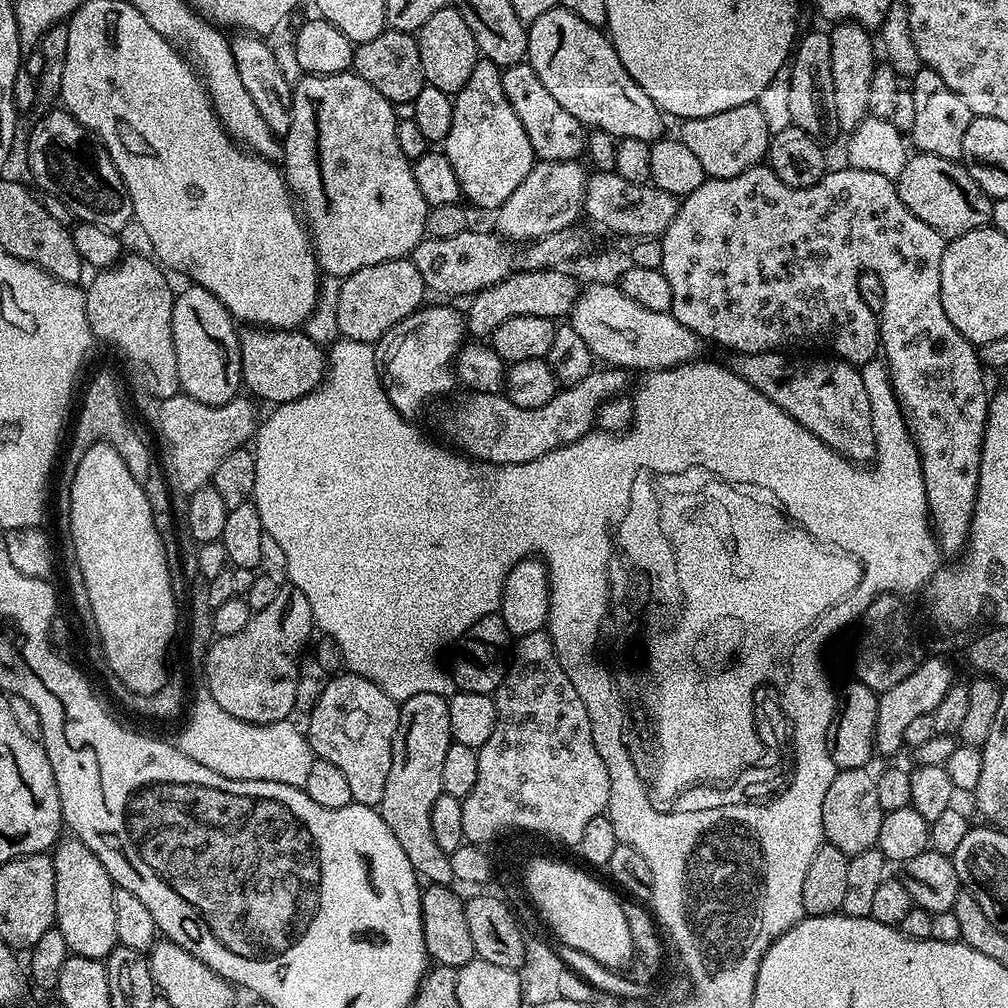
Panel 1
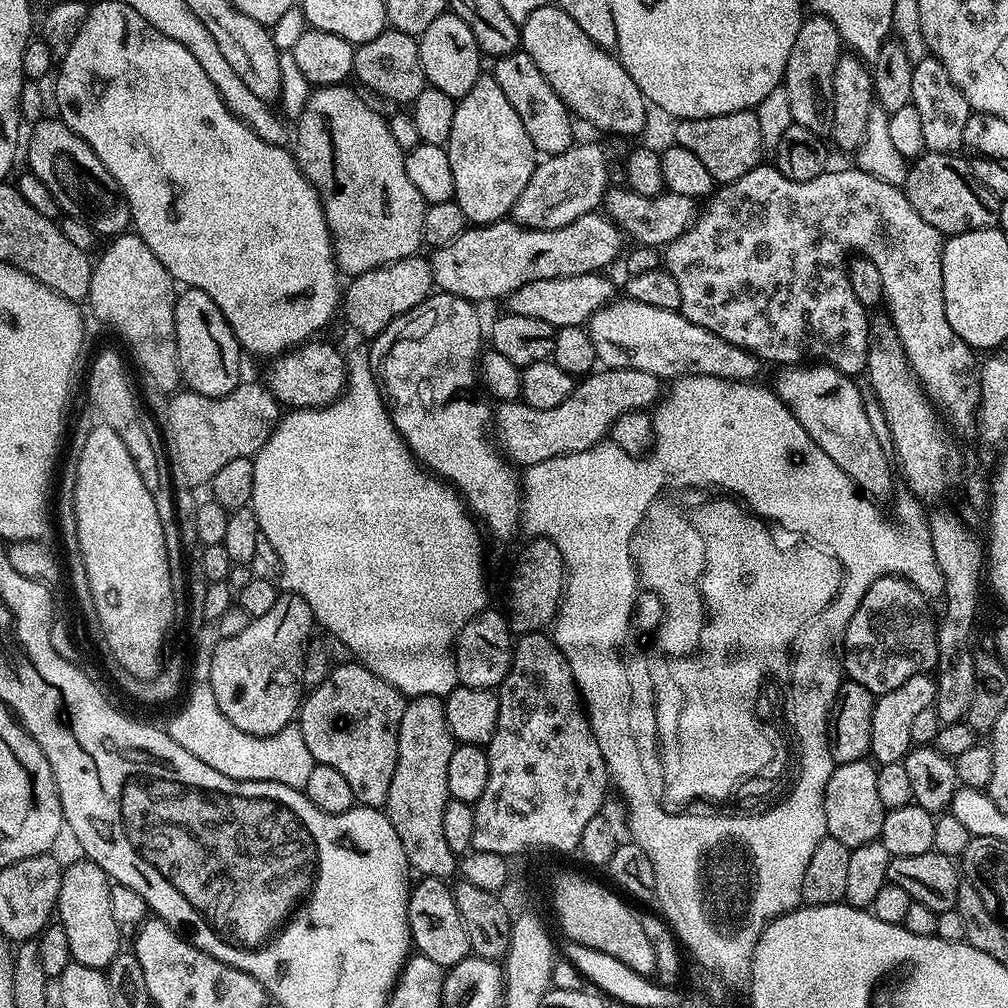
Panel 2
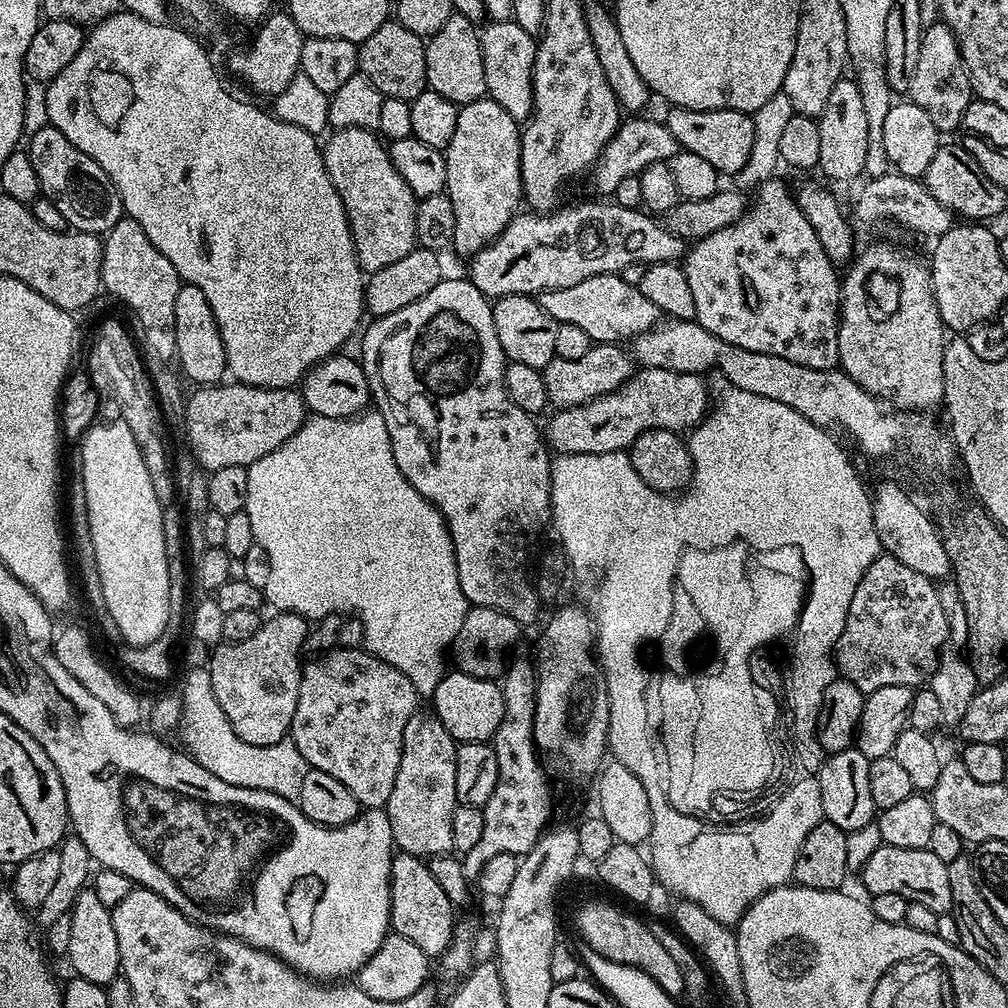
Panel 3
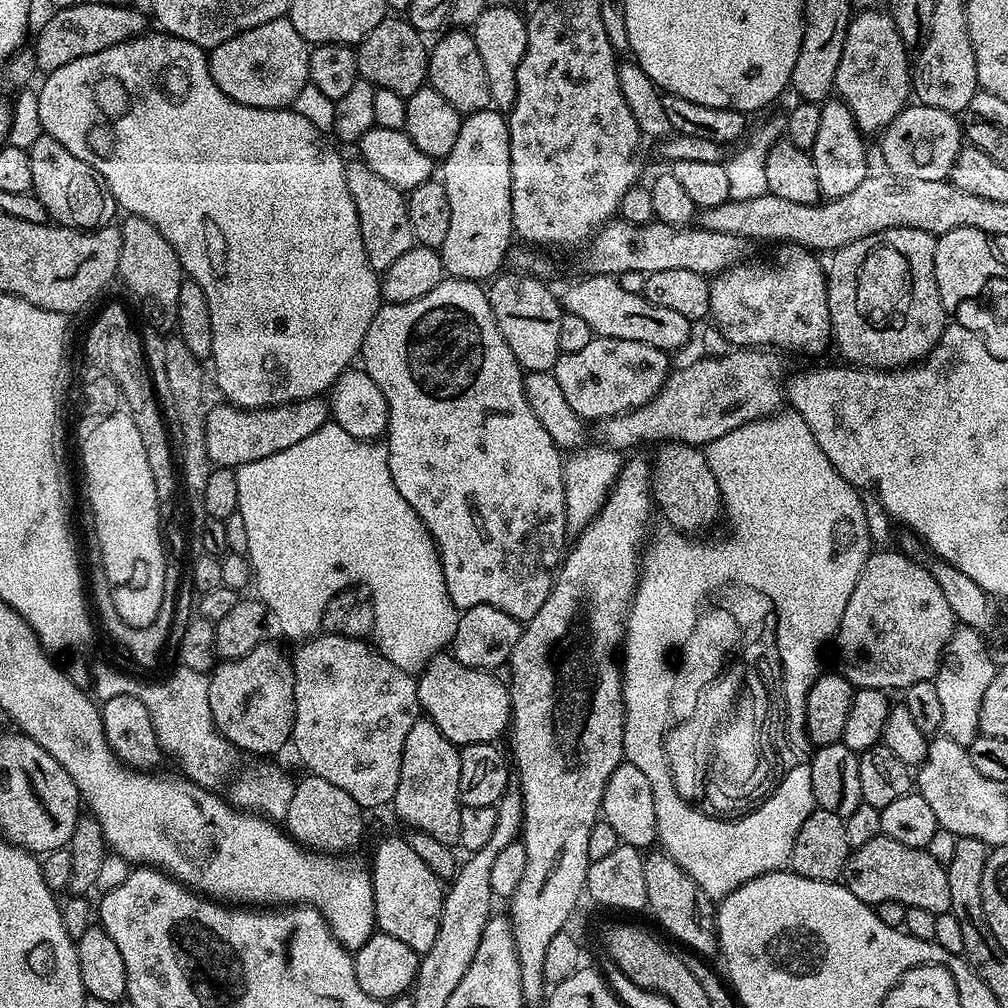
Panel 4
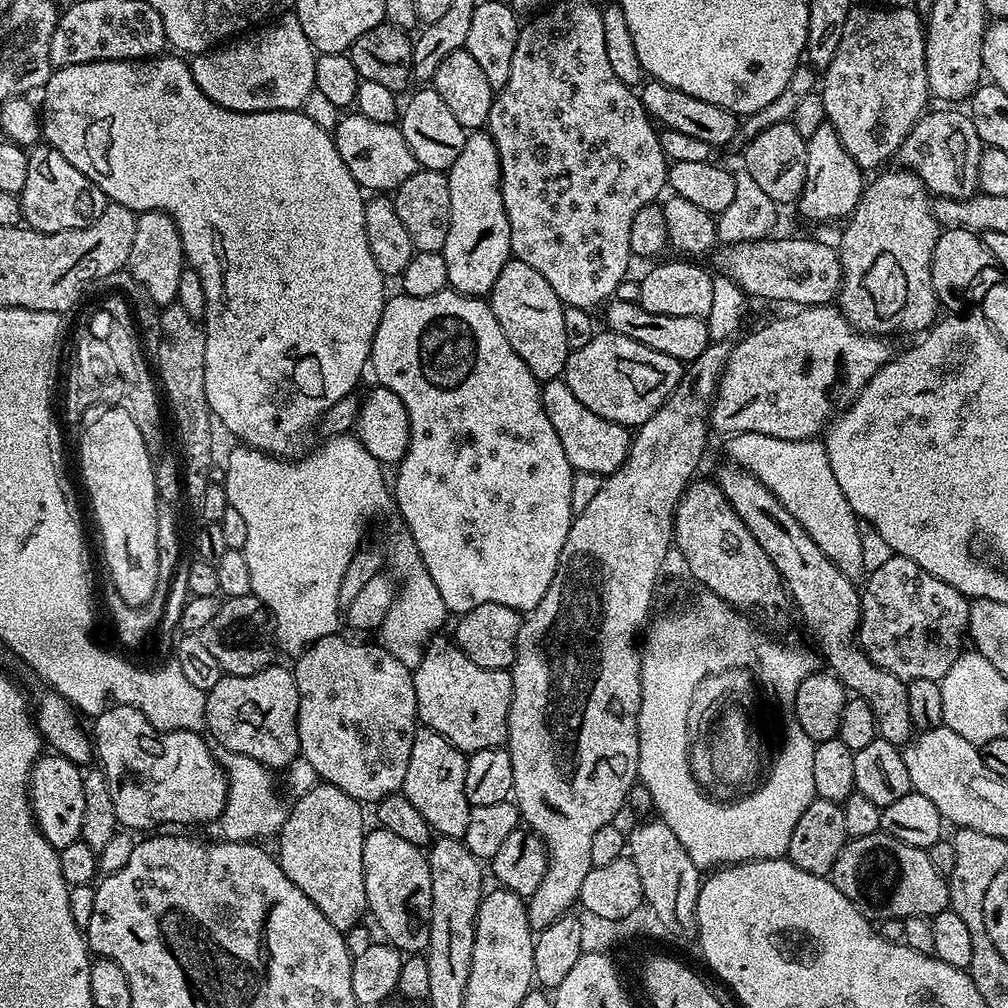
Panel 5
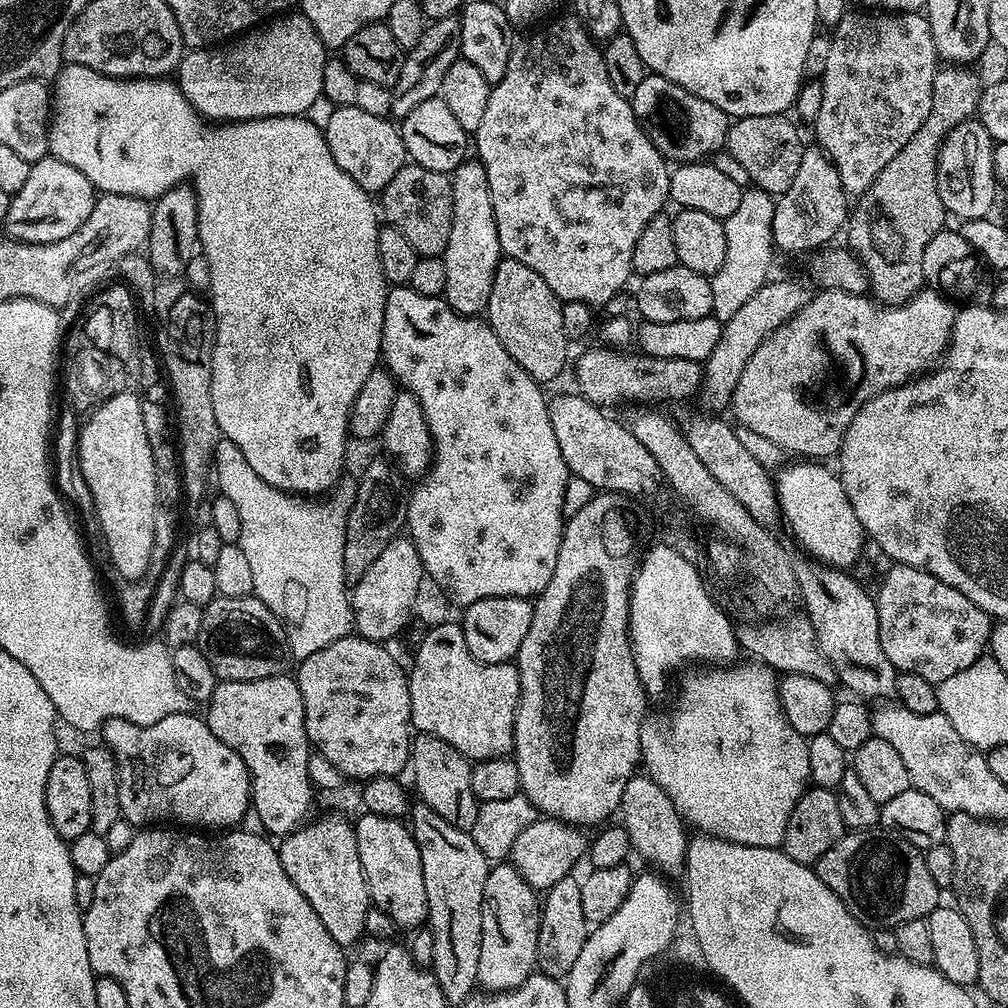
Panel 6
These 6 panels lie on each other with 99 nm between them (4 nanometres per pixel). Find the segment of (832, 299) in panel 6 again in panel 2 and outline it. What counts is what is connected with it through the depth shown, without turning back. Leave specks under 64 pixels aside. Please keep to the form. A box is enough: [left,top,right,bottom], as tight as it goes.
[494,368,662,466]

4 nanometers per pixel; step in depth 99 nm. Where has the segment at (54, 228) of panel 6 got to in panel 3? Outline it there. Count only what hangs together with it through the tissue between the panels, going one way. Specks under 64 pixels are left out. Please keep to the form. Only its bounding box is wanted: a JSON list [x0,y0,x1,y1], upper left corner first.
[26,127,125,234]

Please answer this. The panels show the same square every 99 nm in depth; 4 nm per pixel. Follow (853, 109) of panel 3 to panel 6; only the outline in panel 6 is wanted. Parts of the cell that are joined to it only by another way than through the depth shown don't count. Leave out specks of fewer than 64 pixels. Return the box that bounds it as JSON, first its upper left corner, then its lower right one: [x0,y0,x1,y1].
[772,147,850,252]

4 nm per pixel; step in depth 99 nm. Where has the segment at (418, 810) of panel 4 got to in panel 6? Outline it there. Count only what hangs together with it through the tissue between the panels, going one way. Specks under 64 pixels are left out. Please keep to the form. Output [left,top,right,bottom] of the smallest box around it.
[411,734,480,830]

